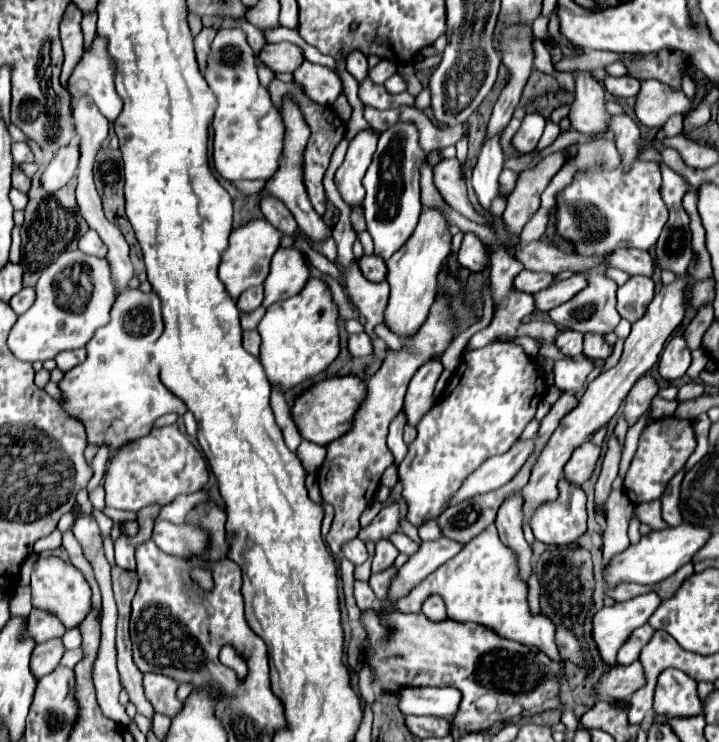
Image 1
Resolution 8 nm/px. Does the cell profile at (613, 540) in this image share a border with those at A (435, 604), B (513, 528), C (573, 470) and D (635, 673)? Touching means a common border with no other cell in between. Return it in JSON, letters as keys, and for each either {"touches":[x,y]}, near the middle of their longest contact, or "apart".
{"A":"apart","B":"apart","C":"apart","D":"apart"}

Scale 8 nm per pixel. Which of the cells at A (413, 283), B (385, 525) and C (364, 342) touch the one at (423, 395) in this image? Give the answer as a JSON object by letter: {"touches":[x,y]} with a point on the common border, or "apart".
{"A":"apart","B":"apart","C":"apart"}

